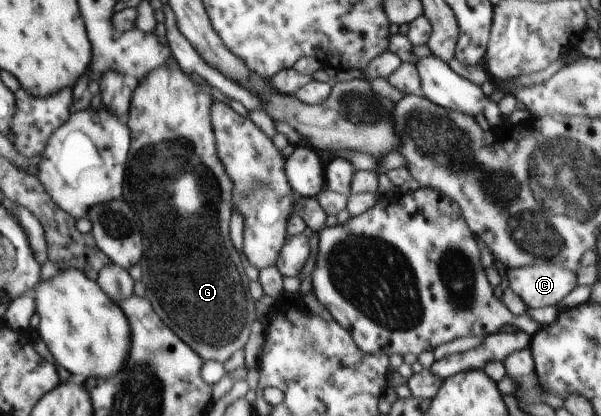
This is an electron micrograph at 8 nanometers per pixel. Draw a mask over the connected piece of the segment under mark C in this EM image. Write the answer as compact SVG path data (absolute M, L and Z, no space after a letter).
M540 263L506 271L512 291L528 308L557 306L577 287L576 271L551 263Z

